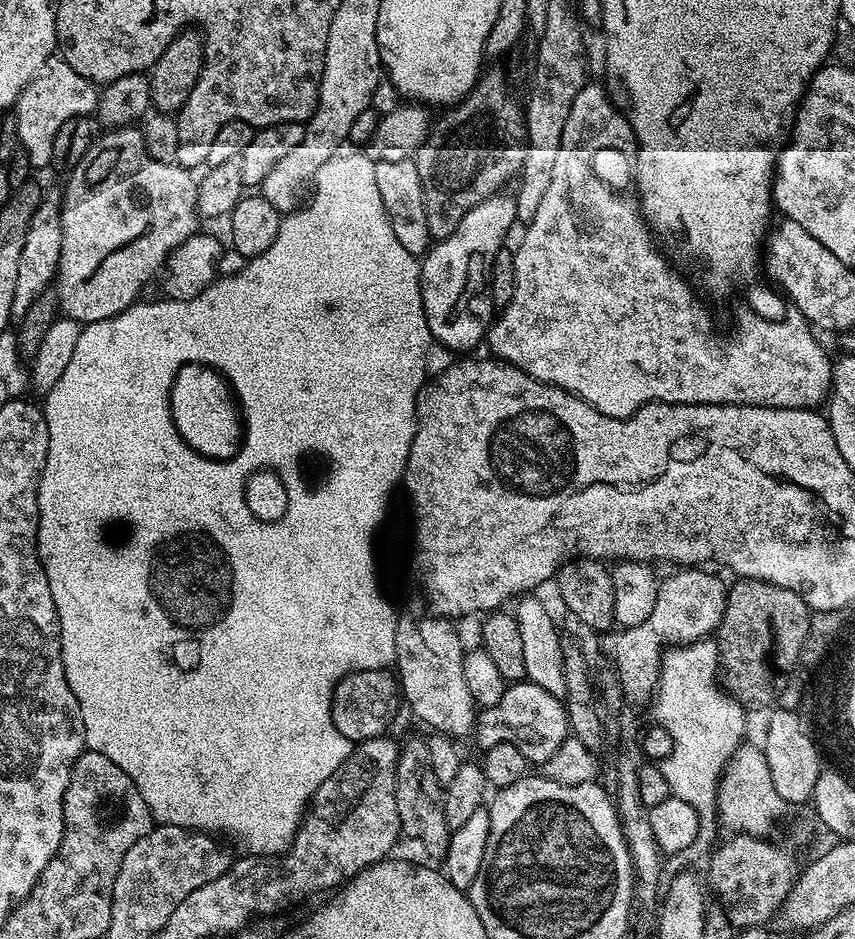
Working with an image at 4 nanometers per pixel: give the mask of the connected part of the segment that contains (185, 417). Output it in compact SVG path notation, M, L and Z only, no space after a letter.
M184 364L179 370L177 370L176 380L172 383L172 420L176 423L178 434L185 440L185 442L196 452L201 452L202 455L207 456L209 460L228 460L240 451L242 443L242 412L238 407L238 401L234 395L234 389L231 383L229 383L221 373L217 372L215 368L208 367L207 364Z

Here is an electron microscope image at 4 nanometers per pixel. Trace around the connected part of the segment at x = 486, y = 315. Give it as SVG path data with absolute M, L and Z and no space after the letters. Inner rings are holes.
M501 190L496 195L478 202L458 222L454 234L445 240L437 240L429 247L420 265L420 289L422 290L422 302L426 310L426 322L430 326L430 334L437 345L445 344L456 354L468 354L471 348L476 348L487 337L488 329L494 319L494 305L490 295L490 281L494 258L500 248L505 247L508 231L516 219L515 195Z

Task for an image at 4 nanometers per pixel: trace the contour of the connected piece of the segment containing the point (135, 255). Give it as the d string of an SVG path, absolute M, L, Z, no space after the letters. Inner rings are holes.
M136 126L104 130L101 136L99 133L98 138L93 139L91 146L86 150L86 154L81 158L80 163L71 169L69 176L72 177L68 180L68 189L63 189L62 203L60 205L64 237L62 238L60 264L56 268L54 277L54 295L59 311L67 319L76 320L83 326L106 318L114 318L118 314L122 314L127 308L131 308L133 304L141 299L140 291L147 286L148 279L156 271L159 270L160 272L165 267L166 259L175 251L176 247L198 232L198 226L196 226L196 220L198 221L196 211L196 186L198 180L189 169L182 167L181 164L158 161L157 158L152 158L147 152L147 146L144 144L144 135L141 129Z

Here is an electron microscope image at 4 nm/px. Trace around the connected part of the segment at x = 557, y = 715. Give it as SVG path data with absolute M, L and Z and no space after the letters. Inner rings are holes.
M509 683L498 703L483 709L479 732L485 745L497 744L505 740L518 746L518 750L522 750L522 754L528 761L543 766L570 735L565 701L561 697L542 690L542 686L537 684Z

